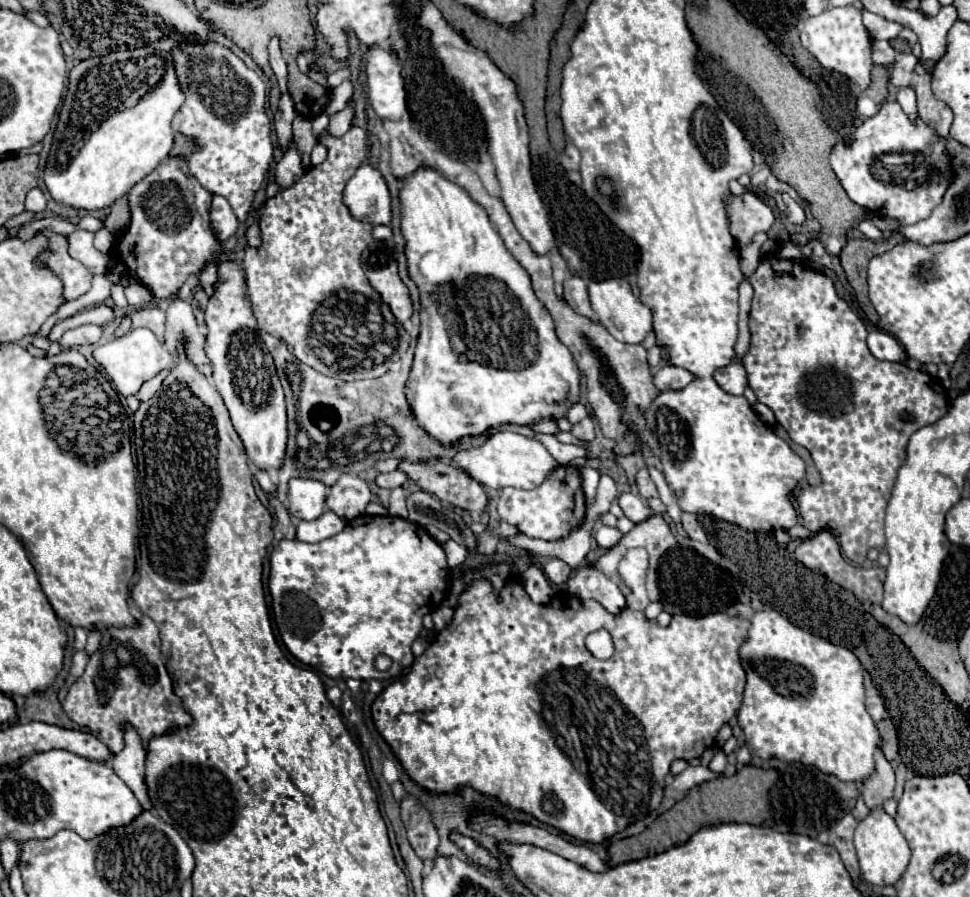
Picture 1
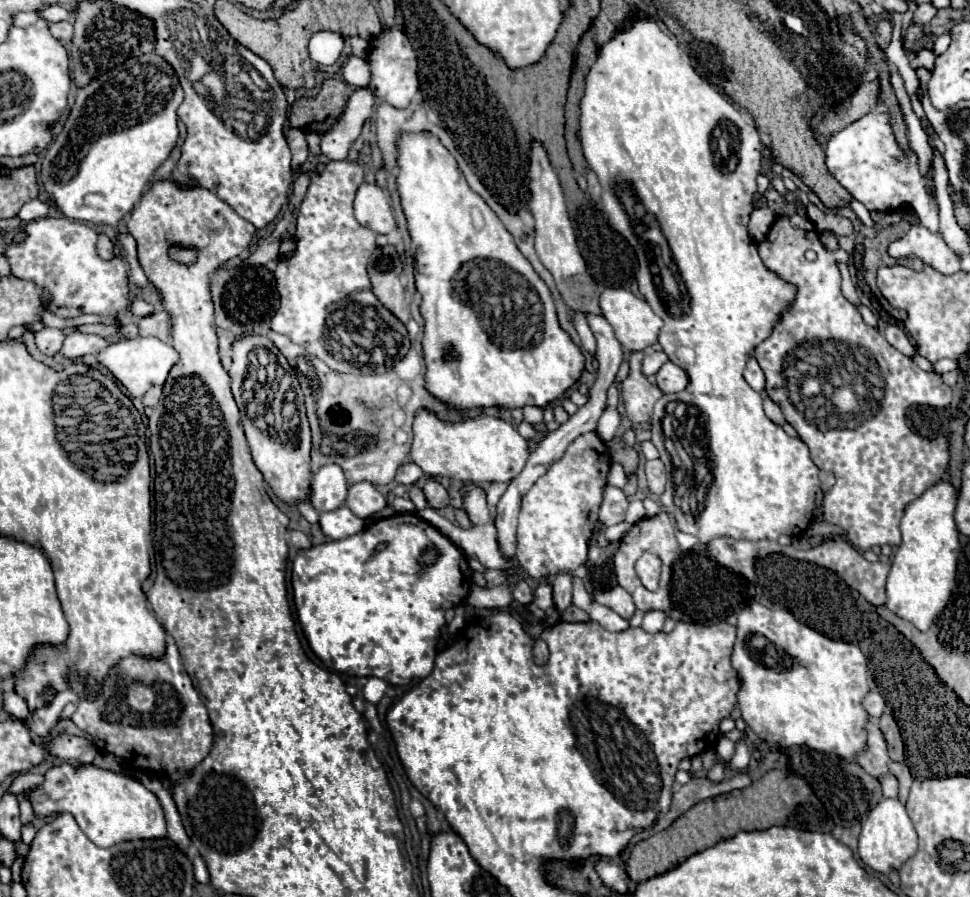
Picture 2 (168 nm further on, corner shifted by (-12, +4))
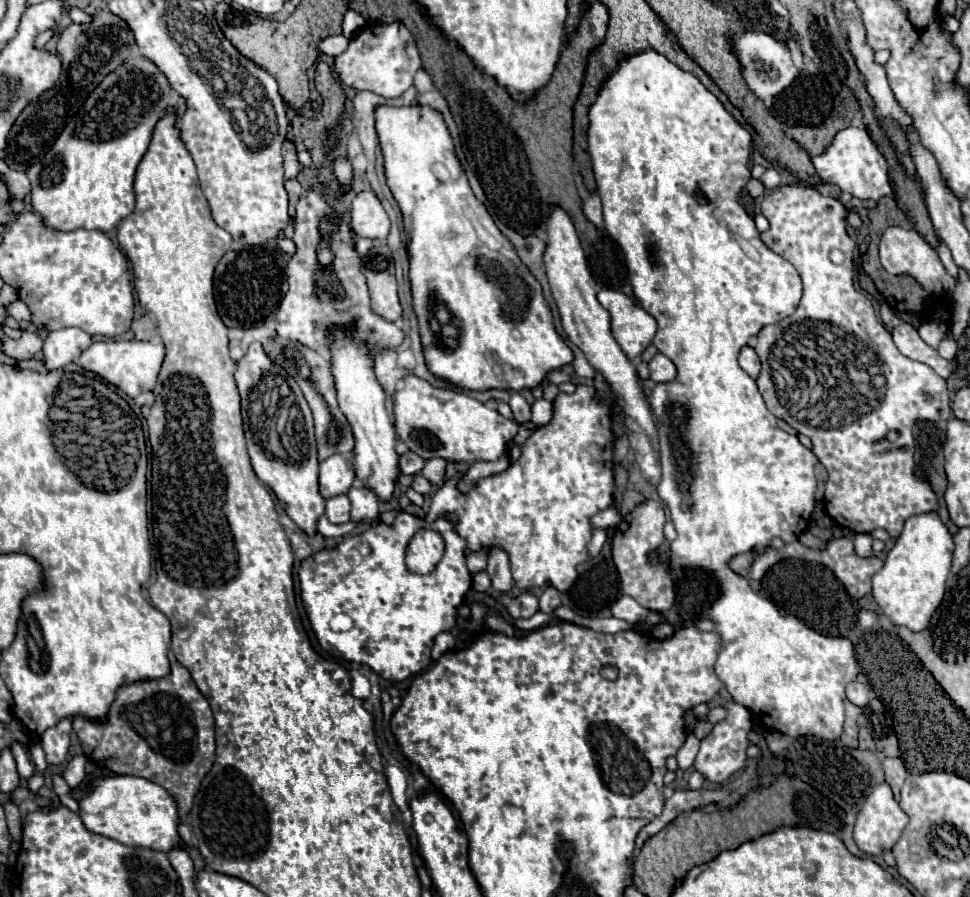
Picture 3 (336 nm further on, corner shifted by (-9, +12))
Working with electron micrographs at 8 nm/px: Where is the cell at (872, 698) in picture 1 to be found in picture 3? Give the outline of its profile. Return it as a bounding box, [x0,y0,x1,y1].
[845,682,869,706]

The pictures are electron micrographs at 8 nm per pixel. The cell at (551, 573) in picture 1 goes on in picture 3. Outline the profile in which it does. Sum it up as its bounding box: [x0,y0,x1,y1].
[539,588,561,614]

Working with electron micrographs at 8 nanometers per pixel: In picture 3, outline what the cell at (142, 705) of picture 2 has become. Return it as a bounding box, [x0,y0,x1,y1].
[73,660,215,847]

